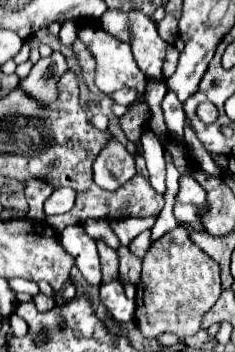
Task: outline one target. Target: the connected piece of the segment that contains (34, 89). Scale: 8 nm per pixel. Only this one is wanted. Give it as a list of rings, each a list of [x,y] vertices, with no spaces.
[[[53,51],[49,57],[39,59],[33,65],[29,75],[21,81],[21,85],[37,101],[51,103],[51,99],[55,101],[55,83],[65,71],[67,71],[67,63],[65,63],[63,53]]]

